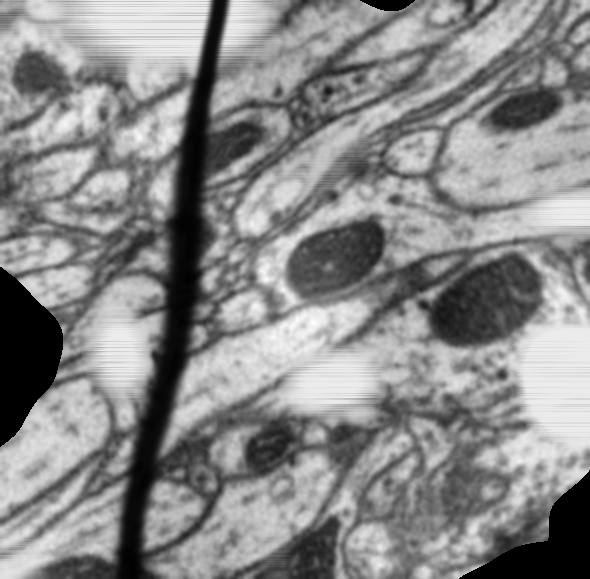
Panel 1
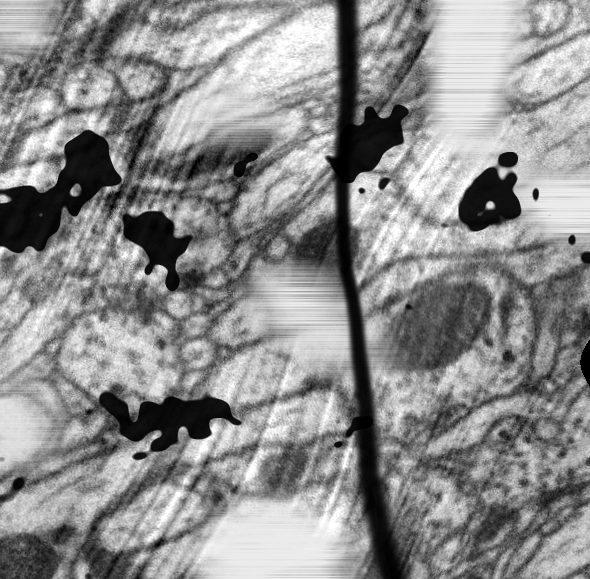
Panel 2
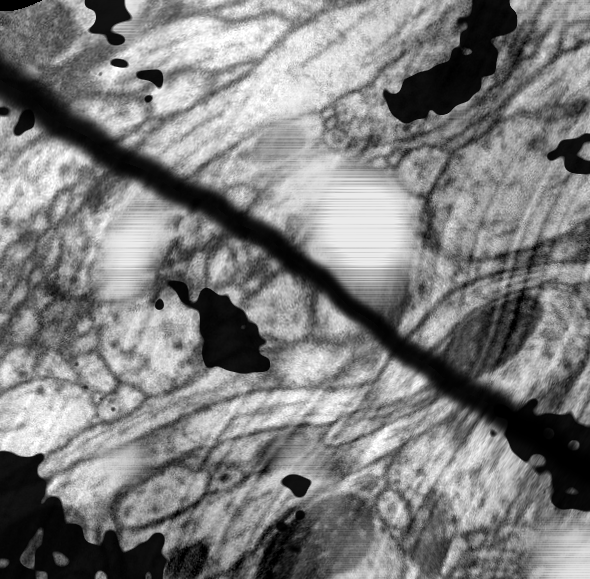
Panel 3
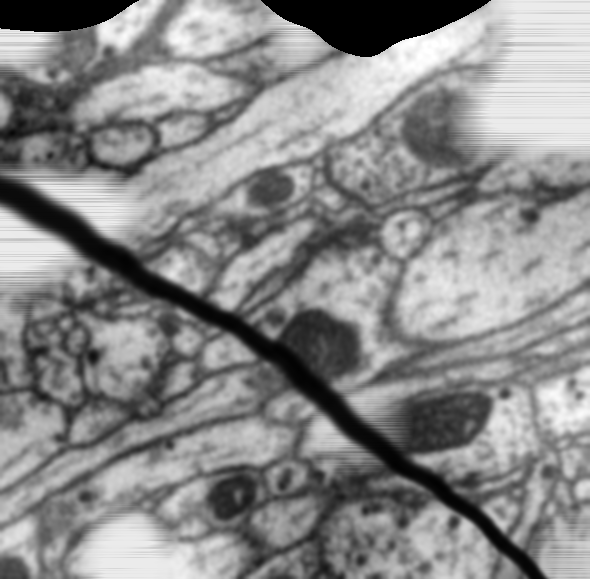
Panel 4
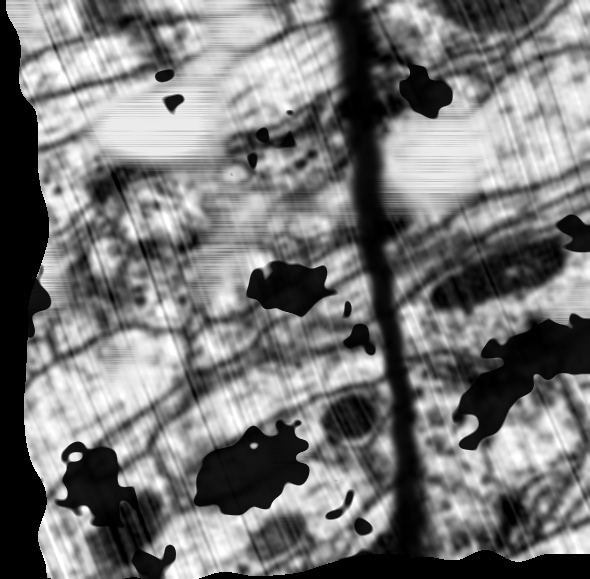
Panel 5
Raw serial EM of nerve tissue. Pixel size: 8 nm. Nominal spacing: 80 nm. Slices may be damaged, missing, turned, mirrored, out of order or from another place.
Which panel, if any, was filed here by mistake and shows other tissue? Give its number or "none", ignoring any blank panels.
none

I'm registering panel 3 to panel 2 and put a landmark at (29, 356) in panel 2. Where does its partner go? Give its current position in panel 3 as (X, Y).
(61, 342)

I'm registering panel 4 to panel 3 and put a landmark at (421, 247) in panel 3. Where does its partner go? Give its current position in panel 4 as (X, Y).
(394, 316)

